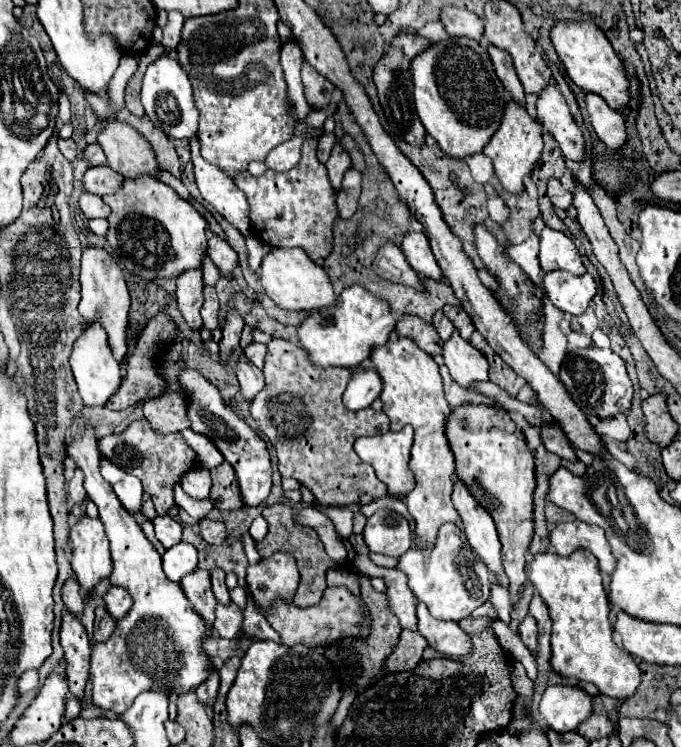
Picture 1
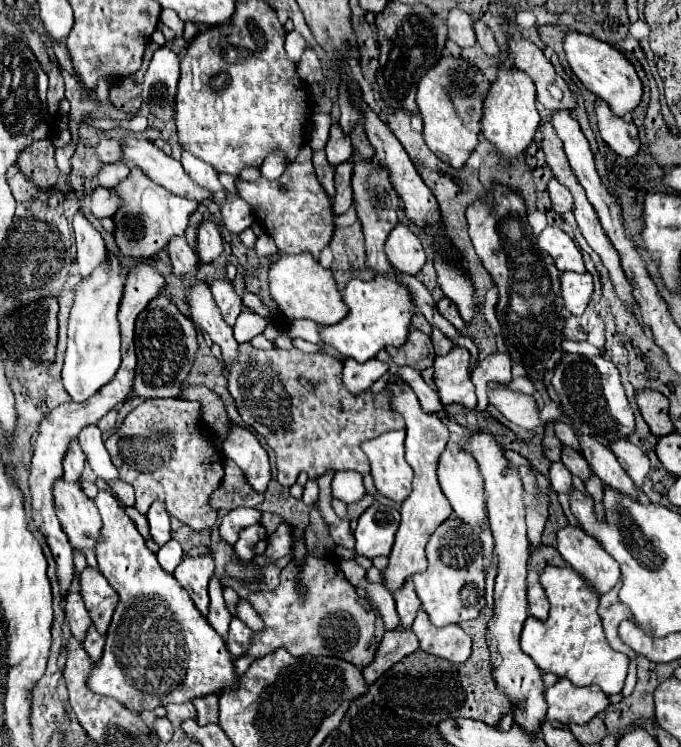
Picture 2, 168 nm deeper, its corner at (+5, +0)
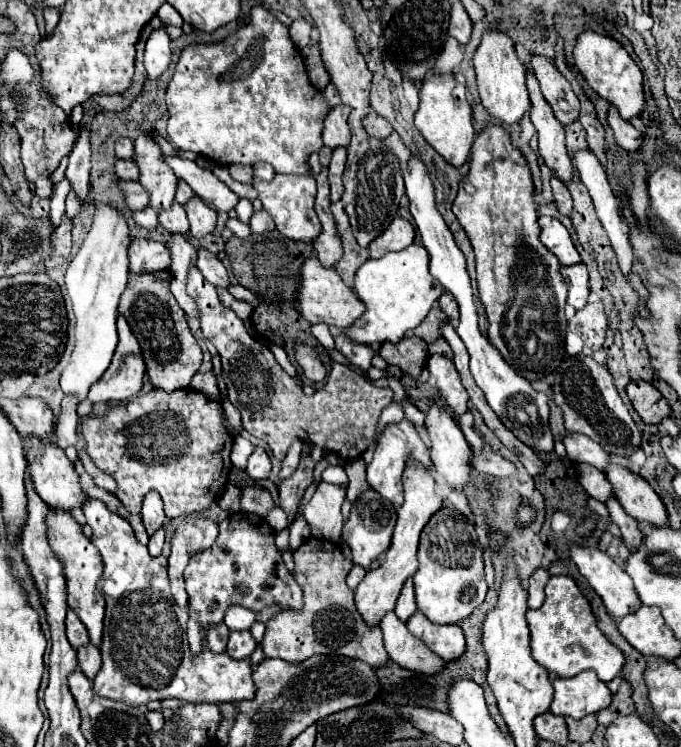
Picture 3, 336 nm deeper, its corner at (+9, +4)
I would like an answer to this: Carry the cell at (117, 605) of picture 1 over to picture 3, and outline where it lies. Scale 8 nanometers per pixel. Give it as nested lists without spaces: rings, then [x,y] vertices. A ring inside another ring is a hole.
[[[51,513],[51,547],[55,547],[55,555],[63,559],[65,567],[65,579],[67,579],[67,601],[79,615],[79,619],[85,623],[89,631],[91,643],[99,647],[101,635],[103,635],[103,615],[105,615],[105,597],[101,589],[97,587],[101,575],[103,575],[103,559],[99,551],[93,547],[93,543],[83,535],[83,529],[77,525],[77,521],[71,515],[55,515]]]

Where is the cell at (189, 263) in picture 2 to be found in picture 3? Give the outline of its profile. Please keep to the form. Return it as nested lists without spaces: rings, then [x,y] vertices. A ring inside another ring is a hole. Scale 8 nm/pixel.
[[[175,203],[175,207],[171,207],[171,211],[165,211],[163,215],[159,215],[159,225],[171,235],[189,233],[189,221],[185,215],[185,209],[179,203]]]

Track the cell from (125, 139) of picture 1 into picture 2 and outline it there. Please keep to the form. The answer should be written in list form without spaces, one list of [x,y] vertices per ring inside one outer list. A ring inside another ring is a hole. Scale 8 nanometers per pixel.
[[[125,139],[123,141],[123,161],[129,165],[137,165],[149,179],[165,187],[167,191],[195,199],[195,201],[205,201],[213,199],[213,193],[195,181],[185,173],[183,165],[175,161],[173,157],[165,155],[157,145],[145,139]]]

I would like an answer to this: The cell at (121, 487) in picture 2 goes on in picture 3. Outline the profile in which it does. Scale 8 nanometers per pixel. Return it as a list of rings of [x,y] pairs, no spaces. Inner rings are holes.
[[[79,451],[79,459],[81,459],[81,463],[83,463],[83,467],[85,467],[85,471],[95,479],[95,485],[97,487],[101,487],[101,489],[107,489],[107,491],[111,491],[111,493],[115,493],[117,491],[117,485],[115,485],[115,479],[111,477],[111,475],[107,475],[107,473],[103,473],[91,459],[89,459],[89,455],[85,453],[85,451]]]

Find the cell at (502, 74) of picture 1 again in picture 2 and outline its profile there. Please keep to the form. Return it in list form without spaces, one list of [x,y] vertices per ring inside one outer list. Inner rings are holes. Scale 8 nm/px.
[[[475,21],[473,27],[475,27],[475,33],[477,33],[477,41],[479,41],[479,45],[481,45],[489,55],[497,57],[497,55],[499,55],[499,47],[497,47],[497,43],[495,43],[495,39],[493,39],[491,29],[489,29],[483,21]]]

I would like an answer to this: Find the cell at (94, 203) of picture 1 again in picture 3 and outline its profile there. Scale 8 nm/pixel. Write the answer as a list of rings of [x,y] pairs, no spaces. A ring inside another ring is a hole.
[[[119,181],[119,189],[123,191],[125,205],[131,211],[141,211],[147,207],[147,191],[143,191],[137,181]]]

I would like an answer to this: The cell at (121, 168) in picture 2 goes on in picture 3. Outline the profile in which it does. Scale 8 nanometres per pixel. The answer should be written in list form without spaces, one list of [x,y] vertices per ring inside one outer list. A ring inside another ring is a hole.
[[[117,159],[115,161],[115,175],[119,177],[119,179],[123,179],[123,181],[135,181],[139,175],[137,175],[137,167],[135,167],[135,163],[133,161],[125,161],[125,159]]]

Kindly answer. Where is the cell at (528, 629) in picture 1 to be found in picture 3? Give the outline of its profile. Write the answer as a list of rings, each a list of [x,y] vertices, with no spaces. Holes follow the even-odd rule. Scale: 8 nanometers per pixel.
[[[553,575],[545,587],[545,603],[541,609],[528,609],[526,613],[531,631],[531,657],[549,673],[559,677],[575,677],[581,671],[593,669],[603,683],[609,683],[621,671],[625,657],[597,627],[597,619],[589,601],[583,597],[571,577]],[[615,659],[615,665],[609,663]]]

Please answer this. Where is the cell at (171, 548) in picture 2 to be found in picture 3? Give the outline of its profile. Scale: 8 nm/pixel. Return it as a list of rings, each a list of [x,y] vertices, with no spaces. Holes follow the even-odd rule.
[[[159,529],[151,539],[149,539],[149,553],[153,555],[153,557],[159,557],[161,555],[161,551],[163,551],[163,545],[165,545],[165,533],[163,533],[163,529]]]

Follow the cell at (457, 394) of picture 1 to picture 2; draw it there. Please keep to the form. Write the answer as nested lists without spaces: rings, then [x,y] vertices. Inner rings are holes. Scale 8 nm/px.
[[[524,377],[513,379],[509,387],[511,387],[513,391],[519,391],[520,393],[529,395],[532,395],[535,391],[534,386]]]

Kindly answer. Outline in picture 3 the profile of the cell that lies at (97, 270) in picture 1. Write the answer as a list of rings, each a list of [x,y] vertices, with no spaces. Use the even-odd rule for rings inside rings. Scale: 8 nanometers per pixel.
[[[81,131],[73,151],[69,153],[69,165],[65,171],[65,177],[71,181],[71,189],[75,191],[81,205],[83,205],[85,197],[89,195],[89,169],[91,169],[89,157],[91,157],[89,135],[87,135],[87,131]]]

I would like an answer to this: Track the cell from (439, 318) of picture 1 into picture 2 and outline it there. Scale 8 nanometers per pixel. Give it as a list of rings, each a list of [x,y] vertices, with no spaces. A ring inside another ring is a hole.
[[[433,329],[431,339],[433,339],[433,347],[435,347],[435,353],[437,353],[437,355],[445,355],[445,353],[449,353],[451,347],[453,347],[453,343],[451,343],[439,329]]]

